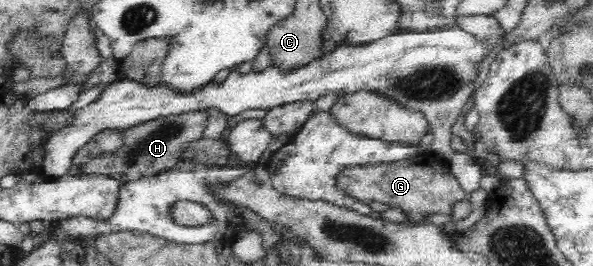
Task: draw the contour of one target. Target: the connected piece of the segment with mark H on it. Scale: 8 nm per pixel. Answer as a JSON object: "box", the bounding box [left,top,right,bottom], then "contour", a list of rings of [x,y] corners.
{"box":[73,111,206,185],"contour":[[[196,111],[155,118],[153,121],[131,126],[119,132],[121,142],[118,148],[95,155],[87,164],[75,167],[73,173],[76,175],[103,175],[114,178],[121,185],[156,176],[156,174],[176,167],[180,158],[183,158],[186,150],[190,148],[190,144],[202,138],[206,119],[205,111]]]}

